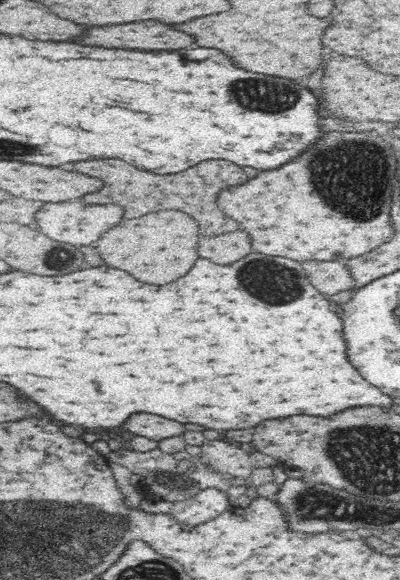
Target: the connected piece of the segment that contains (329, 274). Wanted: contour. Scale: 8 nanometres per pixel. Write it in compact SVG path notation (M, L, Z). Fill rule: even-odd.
M342 261L302 262L304 274L320 294L338 294L342 290L351 291L351 276Z

